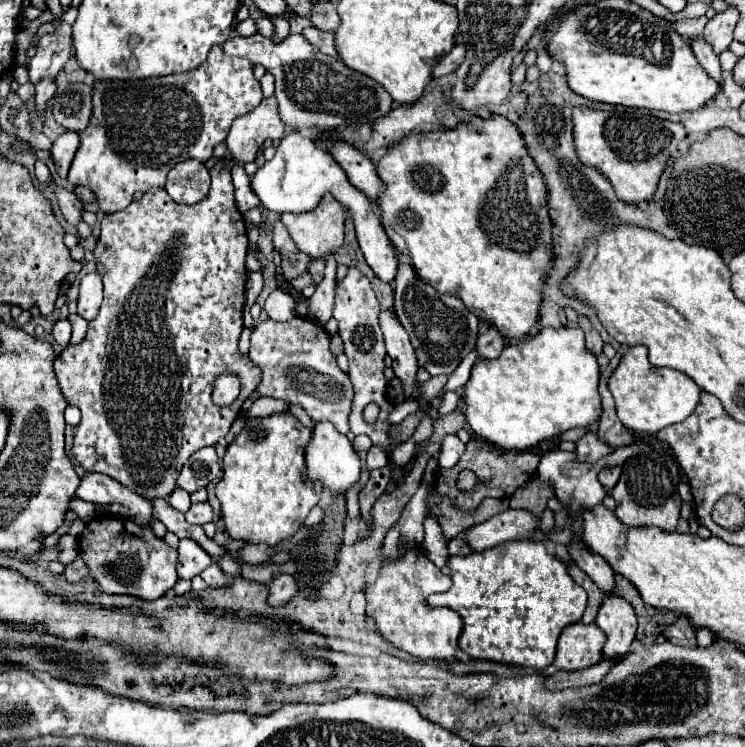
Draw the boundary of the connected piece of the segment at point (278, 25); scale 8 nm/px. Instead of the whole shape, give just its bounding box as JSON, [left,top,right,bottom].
[272,17,289,43]

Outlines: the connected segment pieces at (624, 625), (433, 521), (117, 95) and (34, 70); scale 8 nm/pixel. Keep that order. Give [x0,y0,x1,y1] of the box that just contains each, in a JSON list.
[[596,593,636,657],[422,515,448,567],[68,45,262,213],[28,7,76,85]]

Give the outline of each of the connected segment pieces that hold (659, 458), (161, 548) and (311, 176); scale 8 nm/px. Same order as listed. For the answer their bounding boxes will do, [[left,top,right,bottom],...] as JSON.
[[610,447,682,533],[80,517,178,599],[252,133,398,283]]

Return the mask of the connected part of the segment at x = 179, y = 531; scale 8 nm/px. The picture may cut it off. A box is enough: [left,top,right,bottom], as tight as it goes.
[152,499,224,557]

